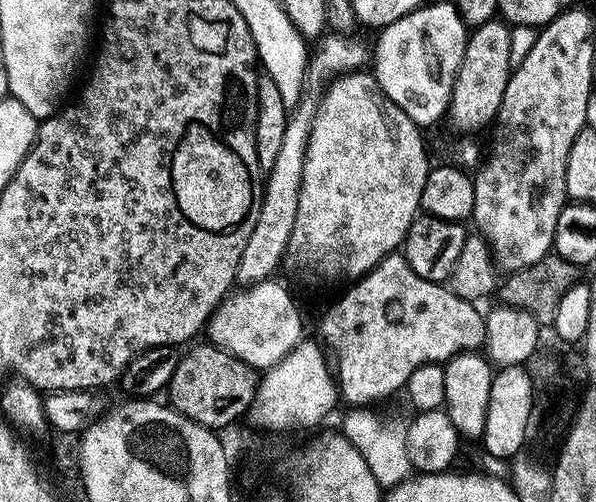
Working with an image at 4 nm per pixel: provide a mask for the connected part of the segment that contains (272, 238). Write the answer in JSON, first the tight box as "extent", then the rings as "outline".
{"extent":[236,34,370,285],"outline":[[[328,34],[321,37],[313,47],[308,59],[306,76],[303,80],[303,98],[293,111],[289,113],[284,123],[281,147],[272,169],[267,171],[266,190],[262,192],[262,199],[257,209],[255,226],[247,238],[246,248],[243,249],[236,270],[236,279],[241,285],[255,284],[269,279],[271,274],[283,261],[288,249],[290,232],[294,228],[294,217],[298,210],[298,192],[301,188],[302,168],[305,162],[306,144],[309,140],[309,132],[313,118],[316,115],[316,107],[326,83],[344,73],[353,73],[368,58],[370,50],[358,38],[351,34]]]}

